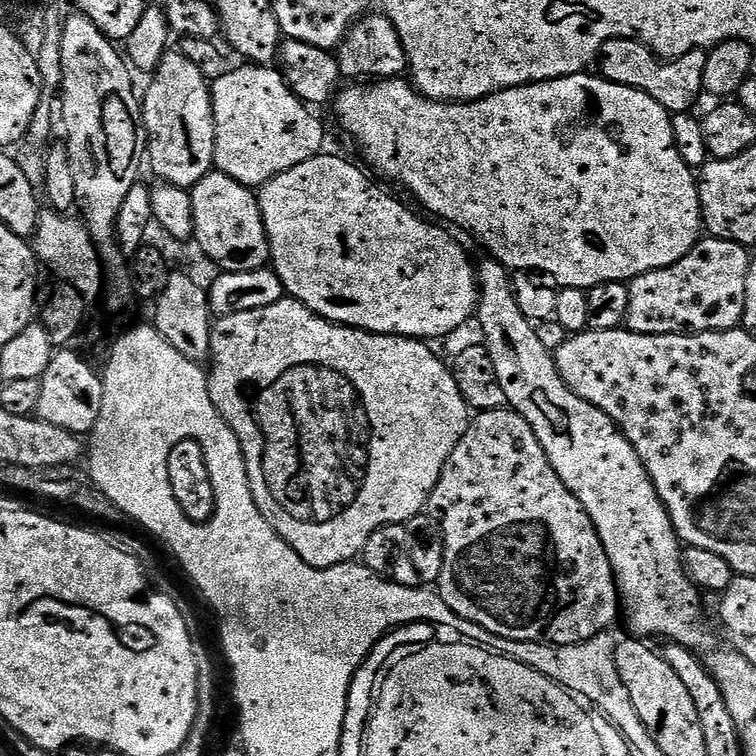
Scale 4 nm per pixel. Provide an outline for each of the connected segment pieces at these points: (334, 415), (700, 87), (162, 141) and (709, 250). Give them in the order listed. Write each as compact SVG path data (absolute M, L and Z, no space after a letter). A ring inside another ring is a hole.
M303 364L291 368L278 382L263 389L254 400L254 415L264 435L264 478L272 496L291 519L324 524L342 514L354 502L368 473L370 429L368 415L356 388L333 368Z
M608 40L600 47L598 57L599 75L605 80L630 86L650 94L663 106L669 114L688 112L696 104L696 99L704 92L704 75L706 74L706 62L708 52L697 50L687 52L684 56L677 56L675 60L665 62L656 53L649 50L638 40Z
M179 50L164 53L162 62L151 73L152 85L142 96L142 128L146 133L146 156L161 181L179 188L188 188L206 178L216 163L216 111L212 108L210 82L203 76L200 66Z
M702 238L678 262L662 270L650 270L628 284L630 310L626 327L638 334L722 332L743 321L746 280L753 264L749 249L729 240Z

